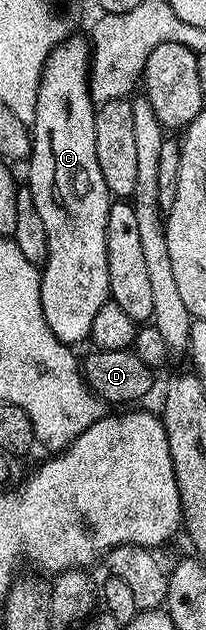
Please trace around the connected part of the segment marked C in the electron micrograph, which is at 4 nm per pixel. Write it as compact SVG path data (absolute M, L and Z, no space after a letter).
M78 35L68 37L51 52L45 63L37 91L33 144L25 181L26 188L33 195L37 215L41 215L41 223L45 223L45 235L49 235L49 255L41 267L39 279L41 311L49 331L53 331L55 338L68 347L75 347L78 341L86 342L90 338L93 319L97 319L97 311L101 311L111 292L105 231L113 198L105 179L101 179L101 167L97 167L97 105L91 100L90 93L92 46L84 38L83 41Z

